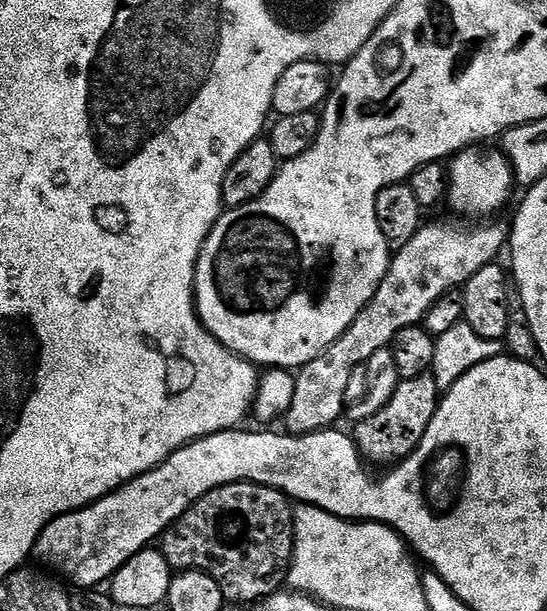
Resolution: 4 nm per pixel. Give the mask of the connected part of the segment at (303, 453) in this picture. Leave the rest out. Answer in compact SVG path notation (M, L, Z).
M238 426L236 428L228 428L225 432L216 432L210 436L204 436L202 440L192 440L190 444L185 445L185 447L180 448L177 452L172 452L167 459L164 460L157 467L153 468L149 472L143 473L141 476L136 476L134 480L130 480L128 484L123 484L121 487L116 488L113 492L109 493L108 496L105 496L101 500L97 500L93 504L88 504L86 508L79 508L75 512L64 512L61 516L57 516L50 524L47 525L45 529L41 532L41 537L37 539L37 546L35 549L36 555L41 555L41 560L46 564L44 567L46 569L52 570L58 577L64 578L70 585L78 584L79 587L85 588L84 590L93 590L98 586L101 586L101 583L112 581L113 576L118 570L125 565L127 561L132 558L135 554L146 551L150 547L149 544L152 542L156 536L161 536L165 531L172 529L174 527L175 521L179 519L181 515L185 513L189 508L193 506L193 503L197 500L201 500L209 492L214 492L217 488L222 488L228 484L239 484L242 482L248 482L251 484L266 484L268 488L277 488L279 491L285 493L289 496L290 499L297 501L298 503L310 506L321 508L324 512L330 513L335 517L341 519L350 519L354 522L372 522L372 523L382 523L388 524L391 528L405 542L412 548L412 551L419 555L423 547L430 542L439 542L441 538L437 536L435 530L435 525L433 520L430 520L429 515L426 515L428 505L426 501L423 501L423 498L420 492L413 488L417 480L422 476L423 471L426 471L426 468L429 466L425 461L426 455L430 453L432 446L428 444L427 440L420 440L419 446L415 451L411 453L408 458L402 461L398 461L391 469L388 469L388 472L383 479L379 482L371 480L365 467L366 463L360 453L360 449L357 447L356 441L349 435L349 437L339 431L339 428L332 429L321 429L318 432L302 433L302 434L288 434L289 436L284 436L281 432L244 432L244 427Z

